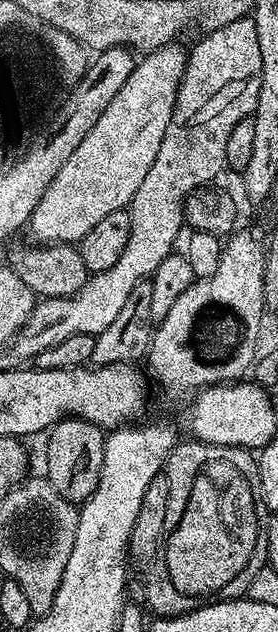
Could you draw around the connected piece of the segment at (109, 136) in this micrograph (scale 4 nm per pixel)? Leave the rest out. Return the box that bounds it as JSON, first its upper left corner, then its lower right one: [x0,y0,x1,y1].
[28,43,188,243]

